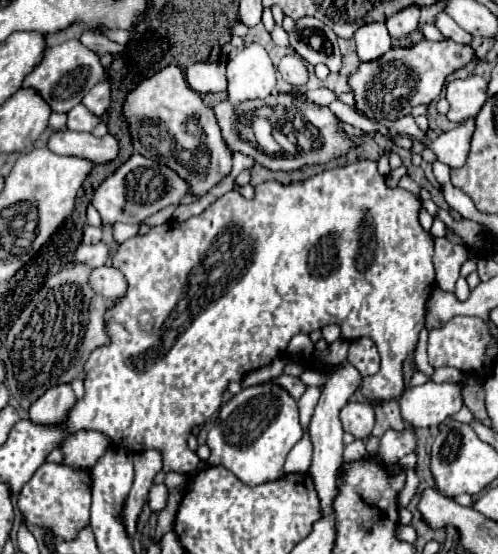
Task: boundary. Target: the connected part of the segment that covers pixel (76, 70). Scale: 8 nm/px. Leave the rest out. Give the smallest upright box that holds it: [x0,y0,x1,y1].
[22,40,104,114]

